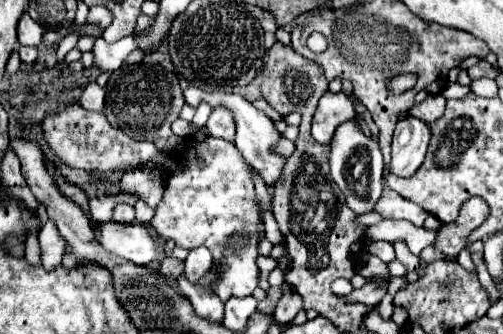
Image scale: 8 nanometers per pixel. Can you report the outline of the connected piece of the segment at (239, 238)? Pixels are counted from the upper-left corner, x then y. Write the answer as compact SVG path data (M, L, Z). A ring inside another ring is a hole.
M208 137L206 141L192 141L190 145L194 151L182 153L184 169L176 171L166 181L166 191L162 201L156 207L156 215L150 221L150 227L160 237L162 243L174 241L178 247L184 249L196 249L200 245L206 245L212 251L212 257L216 265L222 271L222 277L216 281L214 289L216 295L226 303L230 297L248 297L258 287L258 199L254 191L254 181L250 177L250 165L246 165L244 157L238 153L234 143L220 141L216 137Z

